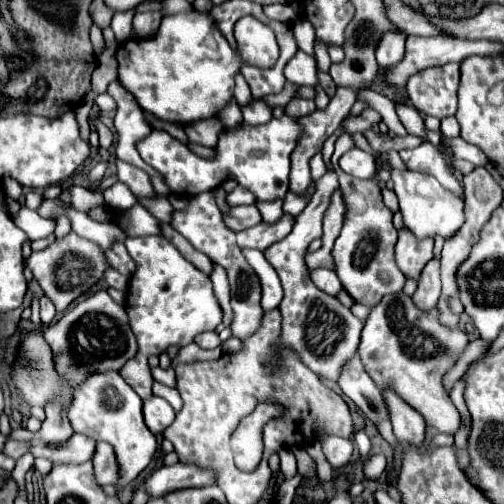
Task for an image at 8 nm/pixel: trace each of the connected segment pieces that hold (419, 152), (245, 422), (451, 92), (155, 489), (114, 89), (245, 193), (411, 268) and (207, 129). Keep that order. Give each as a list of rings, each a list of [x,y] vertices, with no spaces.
[[[422,143],[414,149],[400,151],[400,157],[402,157],[402,161],[408,169],[436,177],[442,187],[446,187],[446,189],[458,193],[460,197],[464,197],[462,185],[456,179],[454,167],[452,167],[450,159],[446,157],[446,153],[442,151],[442,147],[436,147],[432,143]]]
[[[260,403],[248,417],[244,417],[238,425],[238,429],[234,431],[234,437],[230,439],[232,445],[232,453],[234,453],[234,461],[240,469],[256,469],[258,461],[262,459],[262,429],[266,425],[266,421],[270,421],[272,417],[278,417],[282,413],[282,409],[274,403]]]
[[[446,63],[430,69],[422,69],[414,73],[414,77],[408,79],[406,91],[412,101],[412,105],[422,113],[422,115],[434,115],[438,119],[454,115],[456,113],[456,89],[458,89],[458,79],[460,79],[460,63]]]
[[[176,463],[172,467],[160,467],[158,471],[154,471],[144,481],[144,489],[146,489],[148,497],[162,497],[176,489],[212,485],[212,479],[214,479],[212,471],[204,471],[196,465]]]
[[[112,81],[108,85],[108,95],[116,101],[116,117],[114,117],[114,125],[116,125],[116,133],[118,133],[116,157],[120,157],[132,165],[140,165],[142,159],[138,155],[136,143],[142,141],[142,137],[148,137],[152,129],[146,123],[144,113],[136,105],[134,97],[126,89],[122,89],[122,85],[118,81]]]
[[[240,185],[226,195],[226,201],[236,207],[236,205],[252,205],[254,203],[254,195],[248,189],[240,189]]]
[[[402,227],[398,231],[398,243],[396,243],[396,263],[400,271],[408,277],[418,279],[422,267],[432,257],[432,247],[434,241],[430,241],[430,237],[426,241],[418,241],[414,233],[408,233],[408,229]]]
[[[216,117],[196,121],[192,125],[186,125],[184,129],[186,129],[186,135],[192,143],[198,143],[204,147],[214,147],[218,143],[218,135],[224,131],[224,127],[220,125],[220,121]]]

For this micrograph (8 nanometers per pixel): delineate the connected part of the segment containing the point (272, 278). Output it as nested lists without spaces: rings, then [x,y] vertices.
[[[242,249],[242,253],[260,279],[262,307],[274,309],[282,301],[282,285],[278,281],[278,273],[274,273],[274,267],[266,261],[264,253],[258,253],[256,249]]]

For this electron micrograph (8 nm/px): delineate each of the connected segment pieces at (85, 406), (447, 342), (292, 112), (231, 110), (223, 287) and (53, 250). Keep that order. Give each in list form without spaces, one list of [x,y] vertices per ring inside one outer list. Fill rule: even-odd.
[[[118,371],[92,373],[92,377],[78,385],[72,391],[72,399],[68,403],[68,419],[76,433],[88,435],[94,441],[106,441],[114,447],[116,459],[122,467],[120,481],[116,483],[118,489],[134,481],[136,475],[152,461],[152,455],[156,451],[156,437],[150,433],[150,429],[146,429],[146,423],[142,419],[142,399]]]
[[[400,291],[382,297],[382,301],[370,309],[362,329],[358,357],[378,389],[394,389],[408,405],[418,409],[436,433],[456,435],[462,429],[462,417],[448,397],[444,375],[456,365],[466,345],[468,333],[442,325],[438,321],[438,307],[434,307],[432,313],[422,313],[410,295]]]
[[[292,99],[292,101],[286,105],[286,115],[298,119],[298,117],[304,117],[304,115],[312,113],[314,109],[316,109],[316,105],[314,105],[314,101],[310,101],[310,99]]]
[[[232,99],[232,101],[218,113],[218,119],[222,121],[222,125],[224,125],[226,129],[232,129],[234,125],[242,123],[242,113],[240,113],[238,103]]]
[[[212,263],[212,283],[214,283],[214,293],[220,301],[220,307],[224,311],[224,325],[228,327],[230,325],[230,319],[232,319],[232,311],[230,311],[230,287],[228,287],[228,277],[226,277],[226,271],[222,269],[222,265],[214,265]]]
[[[68,233],[64,239],[54,241],[44,251],[32,253],[28,257],[28,267],[44,289],[46,297],[52,299],[58,311],[64,311],[76,297],[86,293],[98,279],[102,279],[102,273],[108,265],[104,261],[104,253],[94,243],[78,237],[76,233]]]

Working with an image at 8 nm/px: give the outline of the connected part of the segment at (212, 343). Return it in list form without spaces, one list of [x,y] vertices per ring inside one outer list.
[[[206,331],[198,337],[194,337],[194,343],[198,343],[202,349],[214,349],[220,345],[220,337],[216,331]]]

